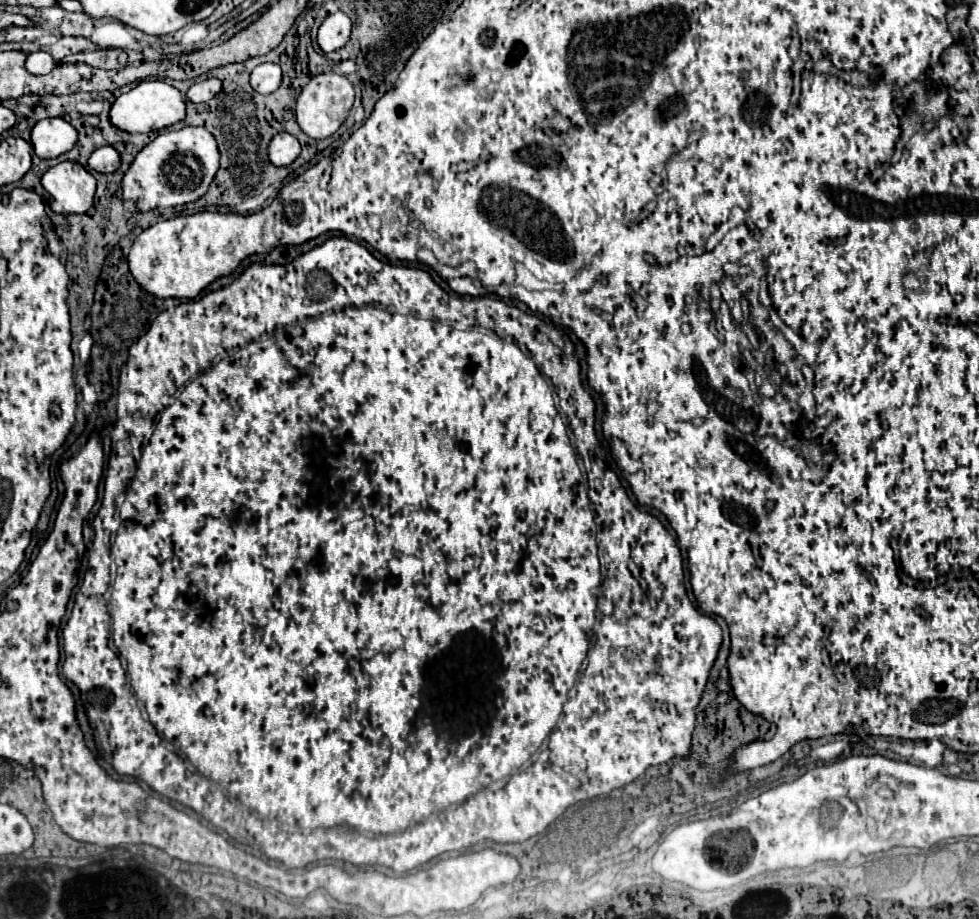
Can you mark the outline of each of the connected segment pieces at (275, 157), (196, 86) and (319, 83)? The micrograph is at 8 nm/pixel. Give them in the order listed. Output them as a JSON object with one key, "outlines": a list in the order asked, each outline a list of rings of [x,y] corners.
{"outlines":[[[[278,132],[272,136],[268,146],[268,158],[274,166],[288,166],[292,164],[300,154],[298,140],[288,132]]],[[[208,78],[202,82],[194,82],[188,88],[186,98],[194,104],[200,104],[200,102],[208,102],[212,96],[216,96],[218,90],[222,90],[222,82],[218,82],[218,78]]],[[[336,72],[318,74],[302,88],[302,92],[298,96],[296,120],[310,138],[322,140],[322,138],[332,136],[342,126],[342,122],[346,120],[346,116],[352,108],[352,102],[354,102],[354,86],[346,80],[346,76],[340,76]]]]}

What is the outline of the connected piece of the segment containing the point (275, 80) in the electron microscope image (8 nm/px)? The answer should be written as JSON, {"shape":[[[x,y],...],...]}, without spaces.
{"shape":[[[260,64],[250,74],[250,86],[258,94],[270,94],[274,92],[282,82],[282,70],[278,64]]]}

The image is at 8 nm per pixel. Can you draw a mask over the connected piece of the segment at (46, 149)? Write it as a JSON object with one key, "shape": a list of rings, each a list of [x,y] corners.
{"shape":[[[62,118],[38,120],[32,128],[32,146],[38,158],[56,158],[68,152],[78,140],[78,132]]]}

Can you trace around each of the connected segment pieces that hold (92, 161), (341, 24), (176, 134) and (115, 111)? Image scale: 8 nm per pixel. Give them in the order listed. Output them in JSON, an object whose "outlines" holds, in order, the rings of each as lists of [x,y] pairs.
{"outlines":[[[[102,146],[98,150],[94,150],[88,158],[88,166],[96,172],[104,172],[104,174],[110,174],[114,170],[118,170],[120,166],[120,156],[118,152],[112,148],[112,146]]],[[[332,12],[318,28],[318,46],[328,54],[342,48],[350,38],[350,18],[344,12]]],[[[186,126],[158,134],[144,146],[122,178],[122,200],[132,200],[138,212],[150,212],[164,206],[180,206],[206,194],[220,166],[220,154],[214,136],[206,128]]],[[[142,80],[138,86],[120,94],[110,108],[110,122],[124,132],[156,132],[184,120],[184,116],[186,106],[182,94],[162,80]]]]}

